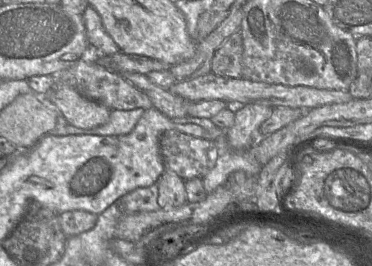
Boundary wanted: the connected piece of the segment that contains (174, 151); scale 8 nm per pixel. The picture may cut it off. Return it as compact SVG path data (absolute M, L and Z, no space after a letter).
M172 129L162 134L159 144L166 169L175 172L184 181L196 177L203 178L216 165L218 150L214 141L197 138Z

